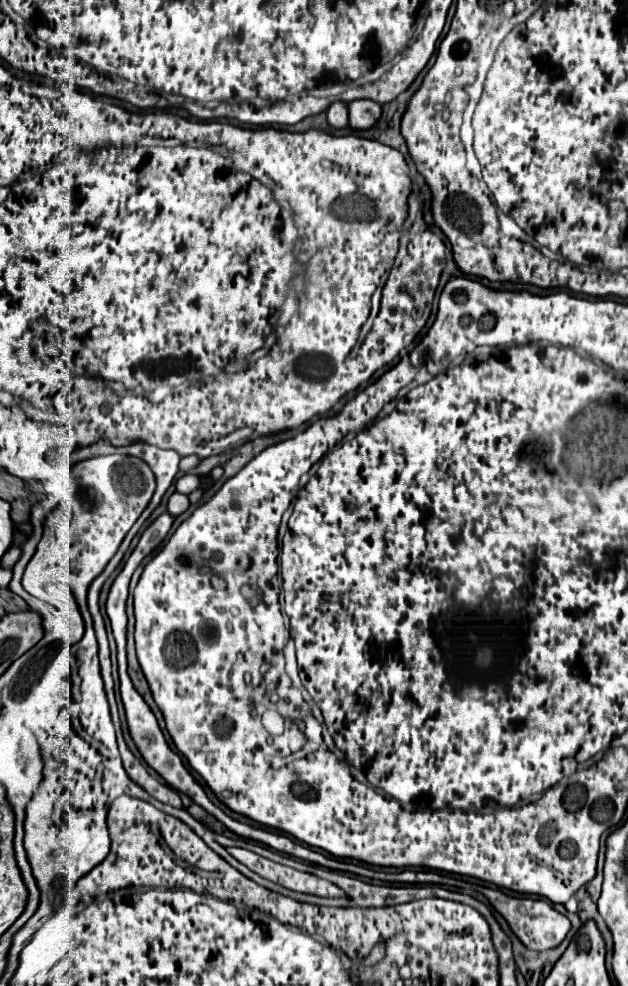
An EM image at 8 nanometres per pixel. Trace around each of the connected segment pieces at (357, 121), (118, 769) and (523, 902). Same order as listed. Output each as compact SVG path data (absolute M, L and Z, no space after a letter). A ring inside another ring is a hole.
M352 101L348 105L348 109L350 109L350 127L352 129L368 129L382 115L382 105L378 105L376 101Z
M108 717L108 723L106 723L106 729L108 731L98 731L98 733L94 733L94 737L88 737L88 739L83 739L74 734L72 739L76 739L78 745L80 743L84 745L84 755L78 755L78 751L74 751L74 753L66 751L66 747L72 745L70 737L66 737L66 735L70 735L70 727L66 727L66 723L62 727L62 739L42 739L40 741L42 757L52 755L52 757L56 757L58 763L74 759L76 765L58 765L58 767L60 769L62 767L76 767L76 773L72 775L72 779L68 779L70 773L66 773L66 771L60 771L60 773L56 771L56 775L46 773L44 781L40 783L40 791L34 795L34 799L30 799L30 803L26 807L24 847L26 847L26 853L28 853L28 861L32 865L36 883L38 883L40 893L42 893L42 901L40 901L40 909L38 909L36 917L44 917L44 915L48 917L50 915L48 899L56 897L56 891L54 891L56 881L62 881L62 885L66 885L66 887L74 887L80 877L84 877L98 863L104 861L104 857L110 851L110 837L108 837L108 829L106 829L106 813L108 813L108 805L120 795L130 795L130 797L148 801L154 807L158 807L160 811L164 811L172 817L178 817L196 835L200 835L210 849L214 849L230 865L232 865L232 861L236 861L226 851L226 847L232 847L232 845L236 847L234 839L226 839L226 837L210 831L200 821L196 821L186 809L174 809L170 805L164 805L164 803L156 801L154 797L150 797L140 785L136 785L126 775L126 771L122 767L122 761L120 761L118 747L116 747L116 737L110 731L110 717ZM46 781L52 787L56 787L56 803L48 803L48 787L44 785Z
M484 889L486 899L490 901L490 905L506 919L506 923L510 925L512 933L528 947L534 951L546 951L552 949L556 945L562 943L562 939L566 937L566 933L570 931L570 921L558 913L548 901L544 899L524 899L524 897L510 897L504 895L500 889Z

